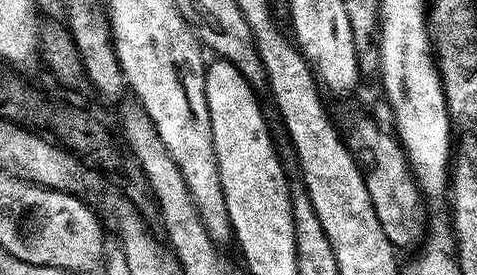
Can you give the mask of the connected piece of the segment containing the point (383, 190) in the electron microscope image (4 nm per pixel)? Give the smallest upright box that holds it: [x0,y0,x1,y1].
[345,112,429,250]

